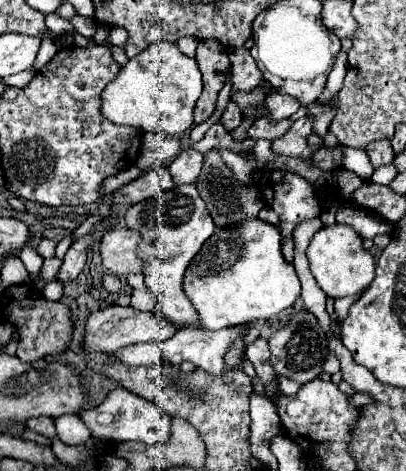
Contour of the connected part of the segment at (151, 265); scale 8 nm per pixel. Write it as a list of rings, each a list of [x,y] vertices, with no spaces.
[[[194,184],[174,186],[168,192],[162,192],[150,200],[134,204],[128,208],[126,216],[128,228],[138,228],[142,240],[138,244],[138,256],[144,264],[144,284],[150,288],[154,296],[158,296],[160,314],[164,320],[180,322],[180,324],[196,324],[198,314],[192,308],[190,300],[182,290],[182,276],[190,264],[190,260],[198,254],[202,244],[212,236],[216,230],[210,214]]]

